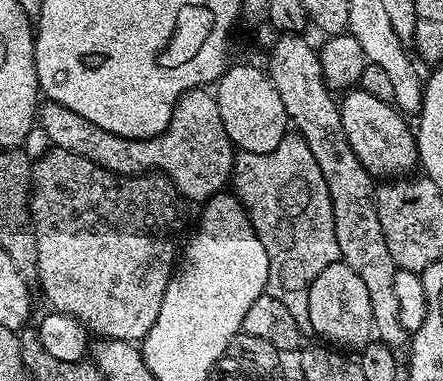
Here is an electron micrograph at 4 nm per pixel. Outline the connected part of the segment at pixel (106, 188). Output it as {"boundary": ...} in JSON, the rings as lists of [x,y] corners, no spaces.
{"boundary":[[[51,147],[50,152],[43,154],[39,160],[32,164],[32,183],[30,186],[30,221],[34,224],[36,234],[36,277],[42,292],[46,295],[49,307],[55,312],[63,312],[76,318],[87,328],[89,333],[98,335],[98,338],[108,340],[128,340],[141,342],[148,330],[156,322],[160,314],[160,302],[164,302],[164,290],[168,290],[168,282],[173,276],[176,261],[180,256],[180,240],[178,235],[182,232],[182,208],[178,189],[170,183],[167,177],[161,174],[139,174],[136,176],[119,176],[117,172],[109,172],[92,162],[88,158],[80,158],[80,154],[72,154],[63,148]]]}

